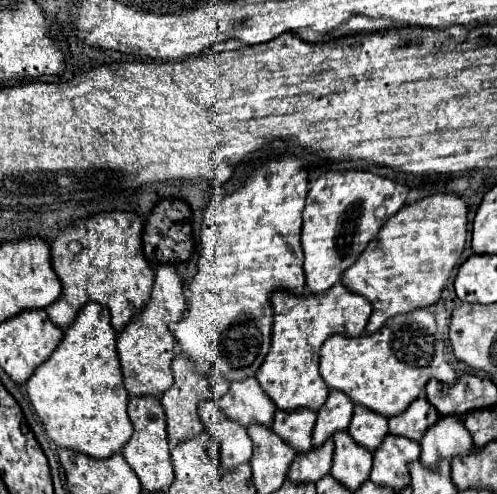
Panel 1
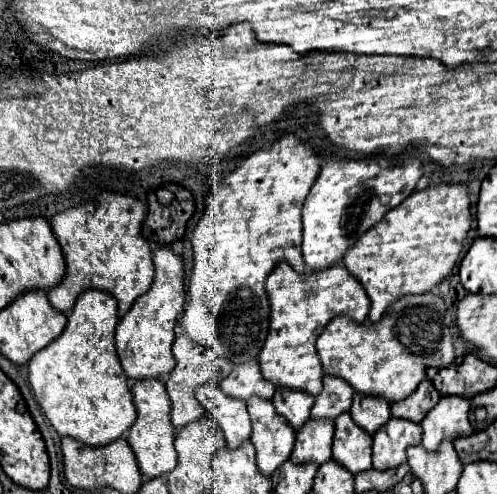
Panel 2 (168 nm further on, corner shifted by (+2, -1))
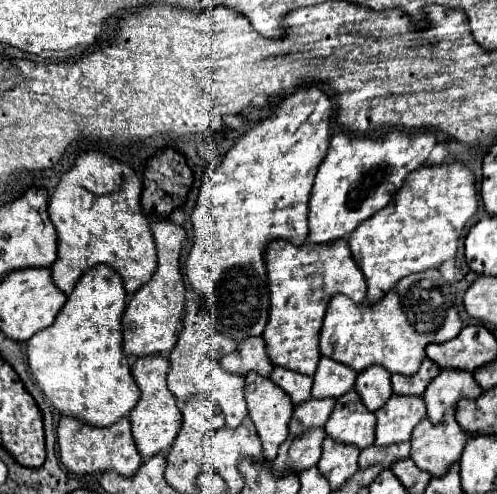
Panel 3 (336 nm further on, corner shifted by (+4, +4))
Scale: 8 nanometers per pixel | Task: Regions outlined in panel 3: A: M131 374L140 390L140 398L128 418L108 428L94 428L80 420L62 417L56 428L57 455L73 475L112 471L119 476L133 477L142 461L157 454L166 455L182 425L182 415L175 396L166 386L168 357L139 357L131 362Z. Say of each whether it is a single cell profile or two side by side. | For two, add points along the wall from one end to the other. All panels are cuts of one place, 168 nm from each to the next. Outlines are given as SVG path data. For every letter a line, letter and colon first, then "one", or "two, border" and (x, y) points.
A: two, border (128, 418), (134, 446), (143, 459)

